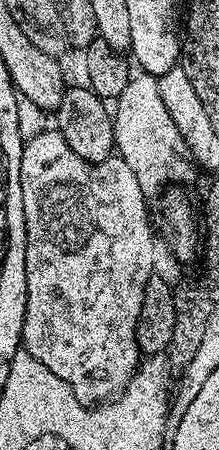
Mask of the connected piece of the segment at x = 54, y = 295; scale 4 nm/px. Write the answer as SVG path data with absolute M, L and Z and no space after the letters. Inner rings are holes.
M49 127L42 133L26 140L21 146L21 186L23 187L23 215L25 216L25 274L27 275L27 307L25 322L21 332L24 352L30 353L43 367L51 371L71 391L75 391L75 399L87 406L100 405L116 398L124 390L125 385L139 368L139 350L135 339L135 327L139 319L139 311L143 303L143 287L147 287L147 279L154 276L153 269L153 225L149 222L149 205L147 194L141 189L139 179L131 167L119 155L100 161L98 165L90 165L88 161L79 159L71 147L67 147L67 139L58 133L56 128Z

